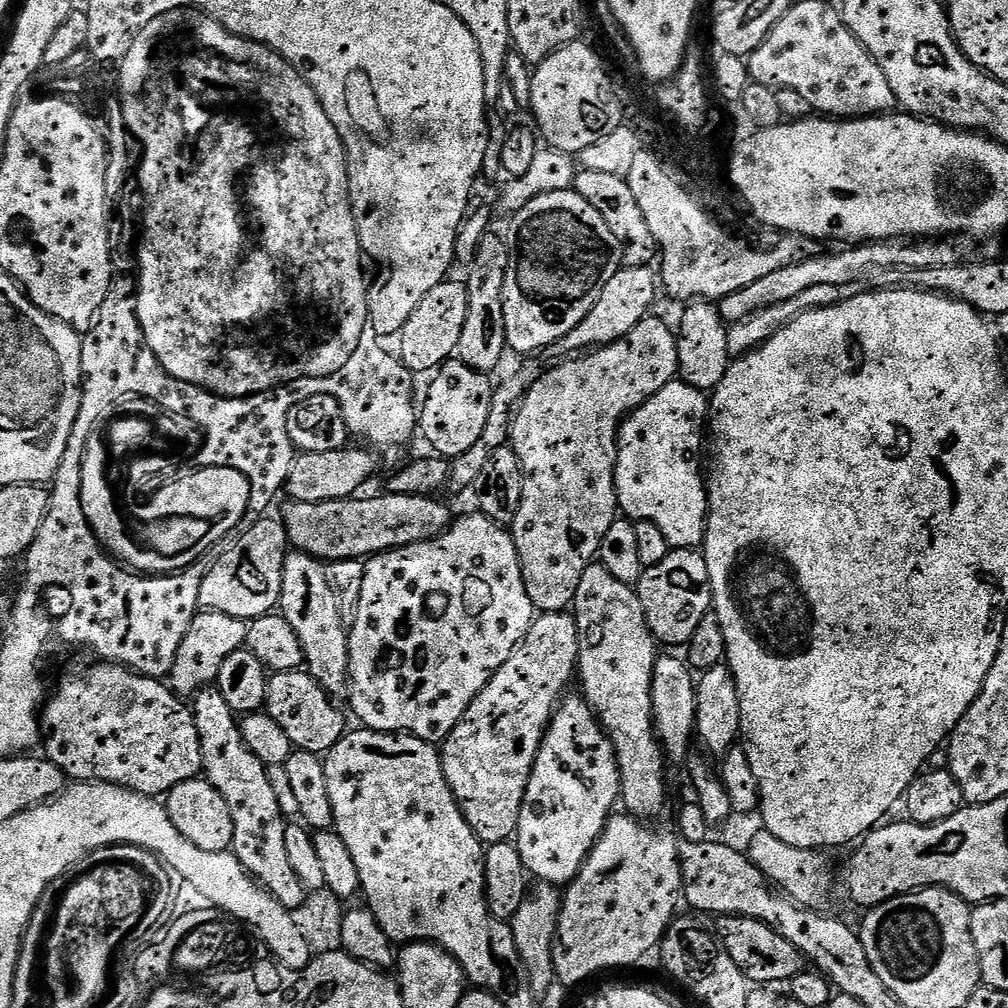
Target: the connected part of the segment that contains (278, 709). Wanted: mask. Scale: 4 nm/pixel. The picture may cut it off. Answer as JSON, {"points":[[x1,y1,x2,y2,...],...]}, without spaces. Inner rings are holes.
{"points":[[306,670,278,672,269,675,264,708,286,730,293,749,327,754,346,735,344,716,332,700,335,699]]}

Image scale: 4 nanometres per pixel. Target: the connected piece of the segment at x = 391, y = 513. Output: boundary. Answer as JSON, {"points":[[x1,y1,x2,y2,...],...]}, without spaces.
{"points":[[383,494,369,500,349,498,330,502,289,503,282,515,293,549,307,552,321,562,371,558,391,548,405,548,423,540,433,540,446,531,454,519,440,498]]}

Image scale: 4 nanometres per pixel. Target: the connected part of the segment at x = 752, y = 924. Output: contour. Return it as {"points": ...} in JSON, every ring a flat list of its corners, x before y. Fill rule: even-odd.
{"points":[[722,916,715,921,715,935,730,954,730,958,736,960,738,970,756,986,772,986,768,984,780,984,791,982,798,973,805,971,806,961,800,951,794,946,794,942,786,942,778,930,774,930,766,922,746,918,745,916]]}

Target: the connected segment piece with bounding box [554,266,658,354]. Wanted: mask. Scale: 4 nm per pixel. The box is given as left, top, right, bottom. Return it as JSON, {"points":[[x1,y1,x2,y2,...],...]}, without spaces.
{"points":[[622,266,618,274,614,274,610,282,606,282,602,298,594,302,594,310,590,310,590,314,586,314,586,318,582,318,582,322,578,322,578,326,574,326,570,334,566,334,566,338,558,341,554,346,555,351,564,352,560,354,580,354,585,350,603,348,605,344,617,344,626,334,630,334,634,326,638,326,638,322,642,322,651,313,648,311,656,300,658,272,654,269,652,266,646,268]]}

